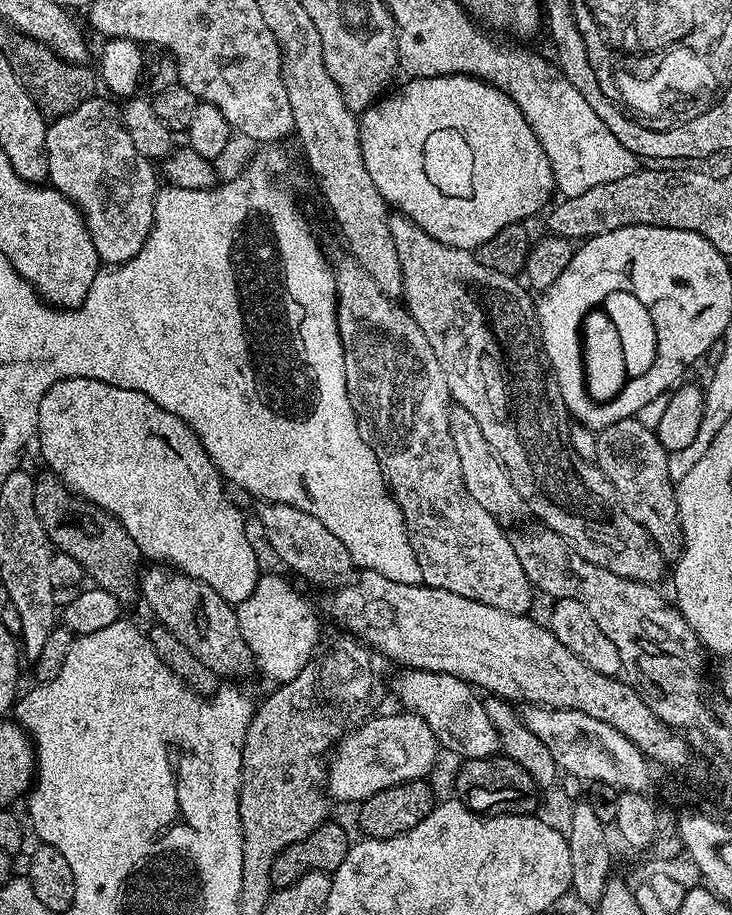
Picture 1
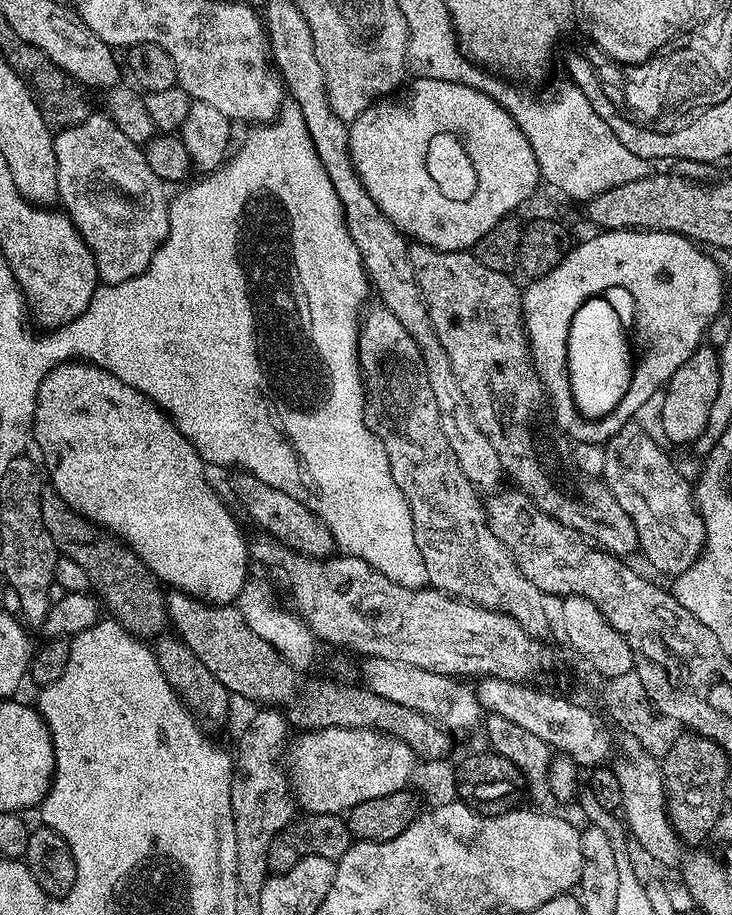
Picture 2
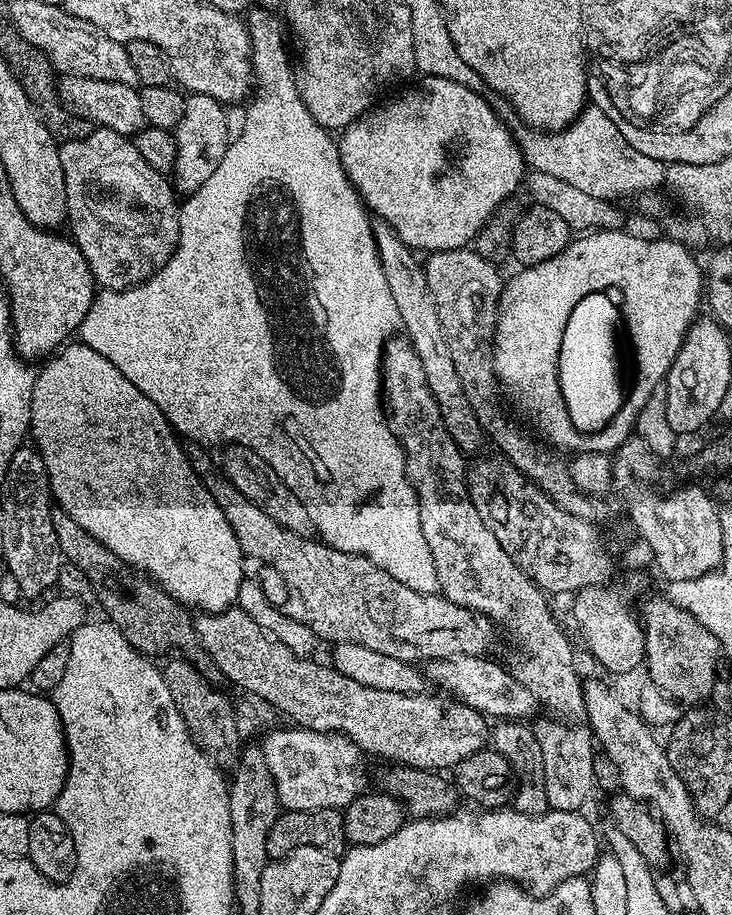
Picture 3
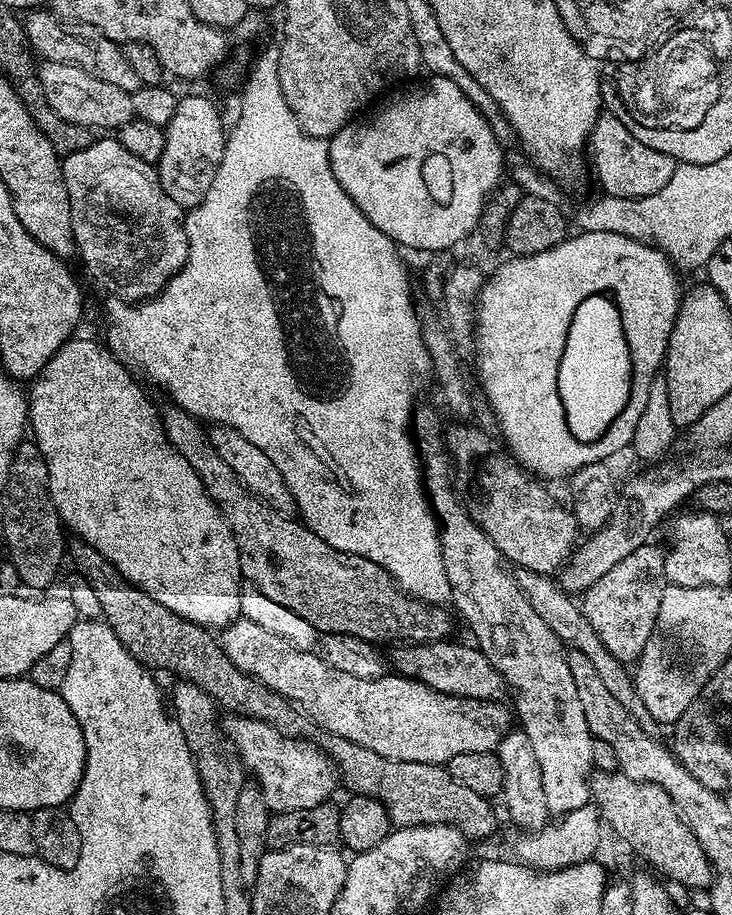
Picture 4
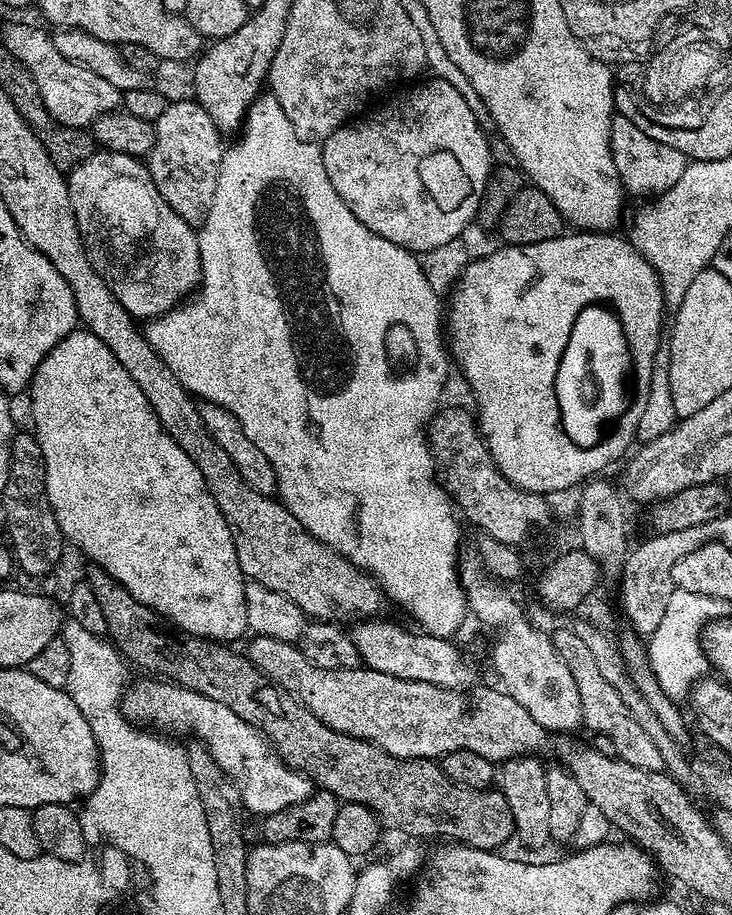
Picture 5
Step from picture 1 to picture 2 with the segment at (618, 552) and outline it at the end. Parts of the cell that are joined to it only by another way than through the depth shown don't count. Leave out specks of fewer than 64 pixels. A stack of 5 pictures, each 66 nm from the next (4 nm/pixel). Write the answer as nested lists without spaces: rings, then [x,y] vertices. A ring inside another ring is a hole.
[[[413,243],[408,253],[420,292],[428,307],[434,334],[438,334],[438,342],[442,342],[442,350],[446,350],[446,358],[450,358],[454,378],[458,378],[458,386],[462,386],[462,394],[466,394],[470,410],[474,410],[474,422],[478,422],[478,430],[482,430],[482,434],[490,438],[494,450],[498,450],[501,469],[507,475],[509,472],[516,483],[513,485],[526,493],[546,514],[604,552],[617,558],[628,558],[638,548],[638,534],[630,514],[618,506],[618,498],[610,494],[603,479],[579,472],[570,463],[569,453],[560,452],[564,440],[559,430],[552,425],[554,416],[550,411],[549,389],[545,388],[544,381],[536,373],[536,365],[532,363],[528,333],[524,331],[522,292],[519,287],[516,289],[515,282],[511,280],[513,277],[498,270],[486,270],[486,266],[482,266],[482,262],[478,262],[478,258],[468,250],[443,252],[428,244]]]

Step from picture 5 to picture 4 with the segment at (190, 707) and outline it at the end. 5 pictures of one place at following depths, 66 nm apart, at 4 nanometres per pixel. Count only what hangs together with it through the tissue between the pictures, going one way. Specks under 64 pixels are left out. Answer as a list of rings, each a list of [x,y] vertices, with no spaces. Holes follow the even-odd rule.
[[[248,716],[228,719],[232,720],[223,721],[222,731],[236,749],[251,779],[253,776],[257,780],[253,781],[264,796],[269,813],[302,810],[333,799],[332,791],[338,788],[338,773],[324,751],[311,740],[284,736],[274,726]]]

